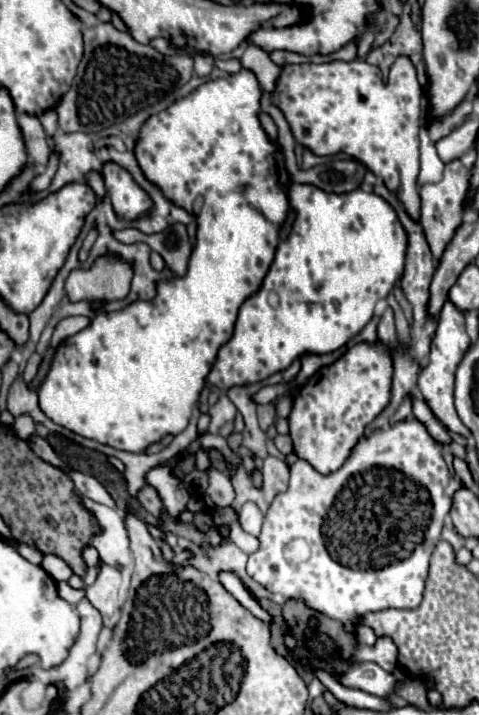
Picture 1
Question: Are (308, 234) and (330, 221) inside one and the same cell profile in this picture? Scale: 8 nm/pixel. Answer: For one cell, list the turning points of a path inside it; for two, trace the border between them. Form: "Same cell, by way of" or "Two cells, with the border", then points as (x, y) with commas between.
Same cell, by way of (319, 228)

